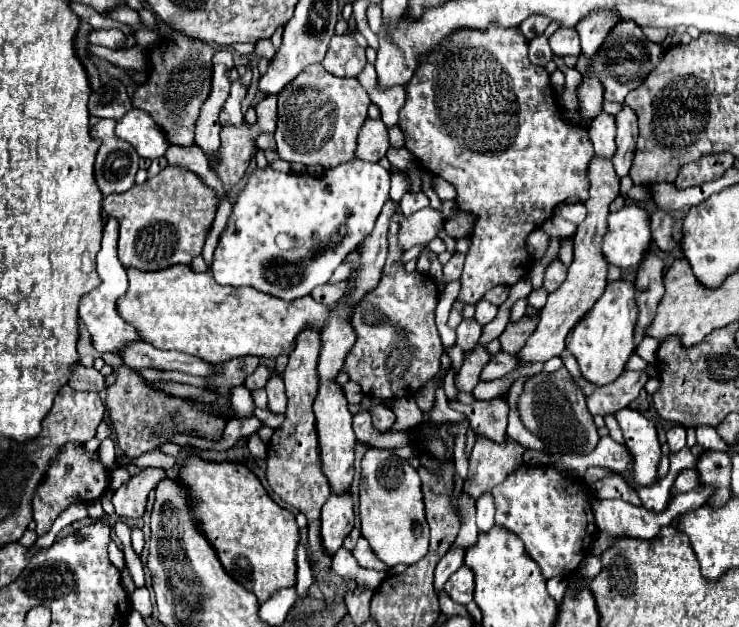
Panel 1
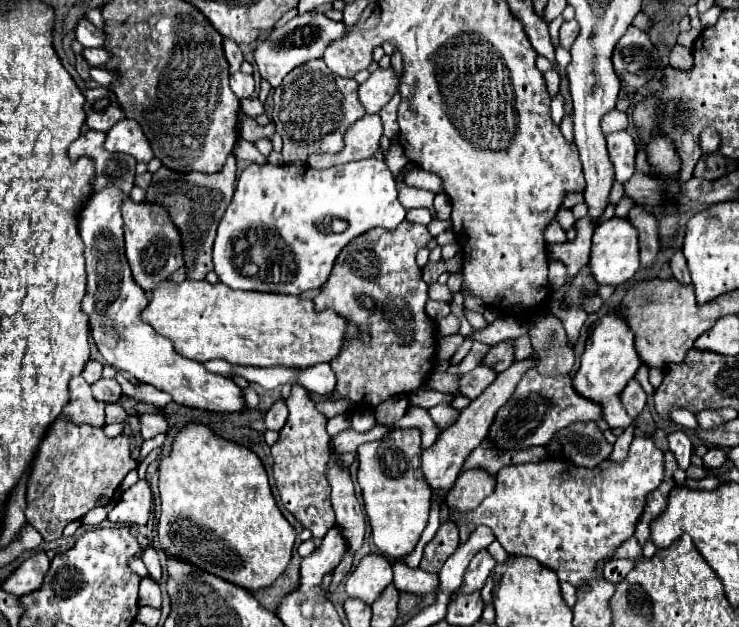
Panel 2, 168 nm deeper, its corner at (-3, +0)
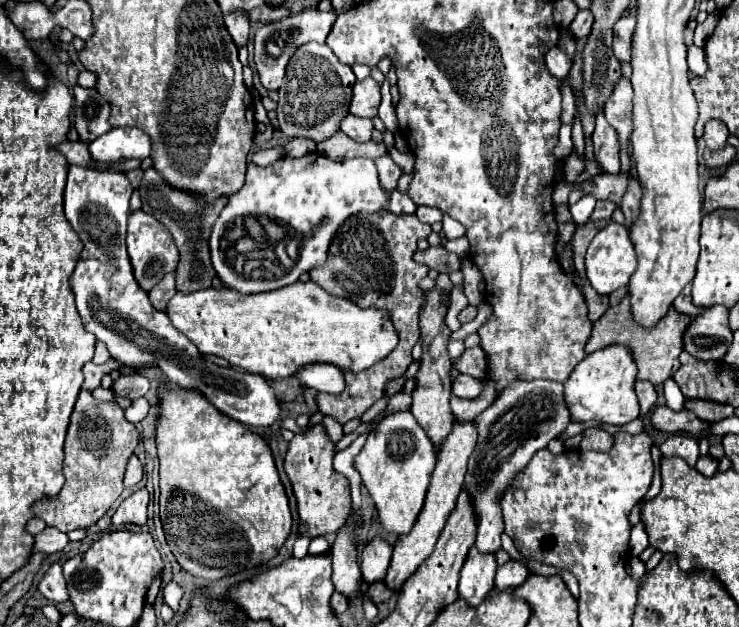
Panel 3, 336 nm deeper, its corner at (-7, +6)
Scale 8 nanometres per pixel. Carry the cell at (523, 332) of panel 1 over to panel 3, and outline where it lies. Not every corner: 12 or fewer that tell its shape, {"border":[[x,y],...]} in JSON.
{"border":[[480,347],[464,349],[454,361],[458,373],[484,379],[486,357]]}

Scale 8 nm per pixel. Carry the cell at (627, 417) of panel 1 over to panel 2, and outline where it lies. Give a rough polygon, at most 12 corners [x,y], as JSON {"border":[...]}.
{"border":[[610,311],[594,325],[572,385],[610,429],[632,417],[618,395],[640,367],[632,331]]}

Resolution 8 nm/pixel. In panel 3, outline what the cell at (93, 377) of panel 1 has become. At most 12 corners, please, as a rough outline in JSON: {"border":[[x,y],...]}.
{"border":[[140,373],[114,381],[116,395],[134,399],[146,395],[148,379]]}

